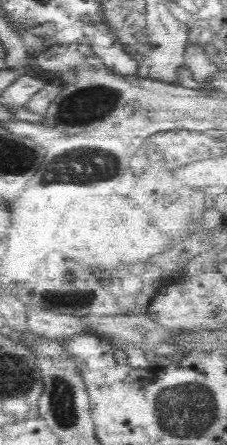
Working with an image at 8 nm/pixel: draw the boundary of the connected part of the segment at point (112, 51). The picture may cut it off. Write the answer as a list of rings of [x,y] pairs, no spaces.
[[[112,44],[108,48],[94,46],[92,51],[95,57],[105,67],[105,71],[124,80],[140,81],[140,64],[134,59],[132,52],[126,50],[122,44]]]

